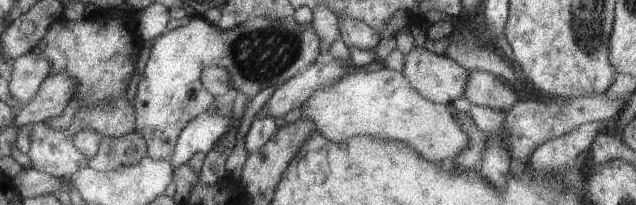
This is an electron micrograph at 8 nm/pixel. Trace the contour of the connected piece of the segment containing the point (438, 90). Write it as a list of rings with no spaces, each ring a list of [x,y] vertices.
[[[412,48],[406,56],[404,56],[404,66],[402,66],[402,74],[404,78],[410,82],[410,86],[426,100],[436,102],[436,104],[452,104],[456,98],[460,98],[466,90],[466,82],[468,82],[468,70],[458,66],[454,60],[442,56],[442,54],[432,54],[426,48]]]

